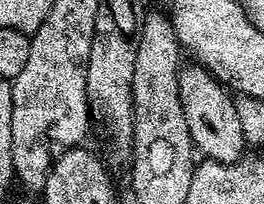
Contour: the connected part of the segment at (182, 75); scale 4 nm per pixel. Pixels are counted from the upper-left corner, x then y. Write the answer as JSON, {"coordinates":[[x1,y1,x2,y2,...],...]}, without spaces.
{"coordinates":[[182,66,178,70,180,104,187,119,188,133,193,147,208,160,218,160,222,164,234,164,247,151,248,143,241,130,237,114,236,100,210,72,197,66]]}

